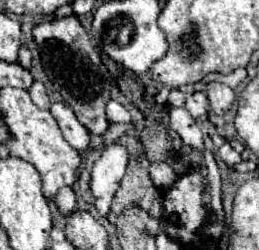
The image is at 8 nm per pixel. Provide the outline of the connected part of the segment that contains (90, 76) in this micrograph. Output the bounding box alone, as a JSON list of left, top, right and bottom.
[32,16,112,134]

